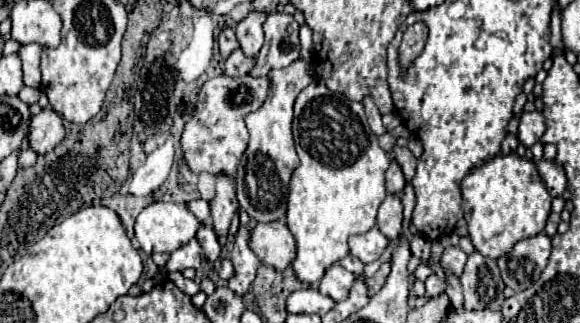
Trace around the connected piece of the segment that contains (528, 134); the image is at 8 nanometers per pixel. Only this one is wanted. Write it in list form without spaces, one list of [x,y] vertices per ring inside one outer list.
[[[538,110],[524,112],[518,126],[518,142],[524,144],[526,148],[532,148],[542,138],[544,130],[546,130],[546,122],[544,122],[542,112]]]

